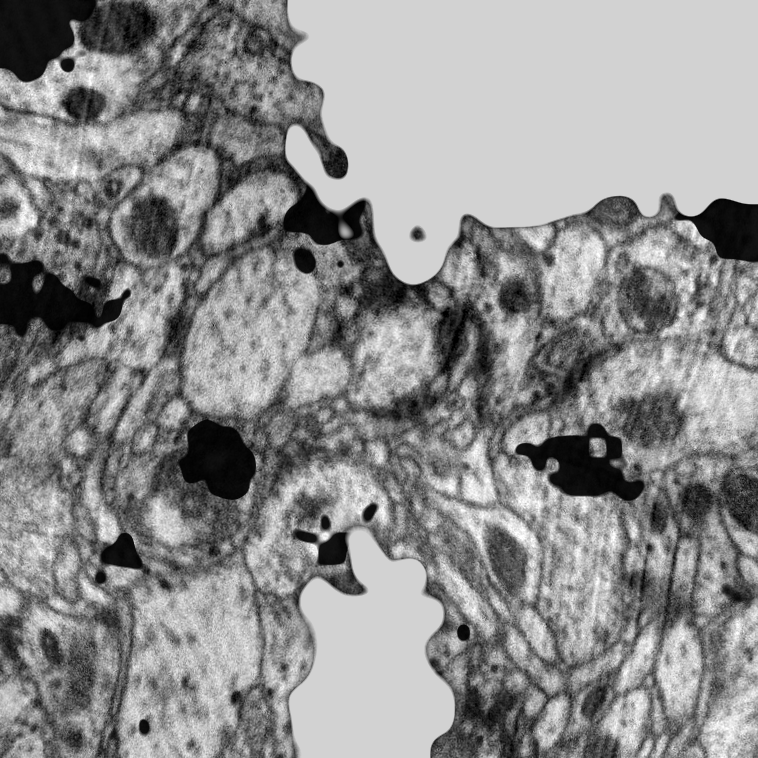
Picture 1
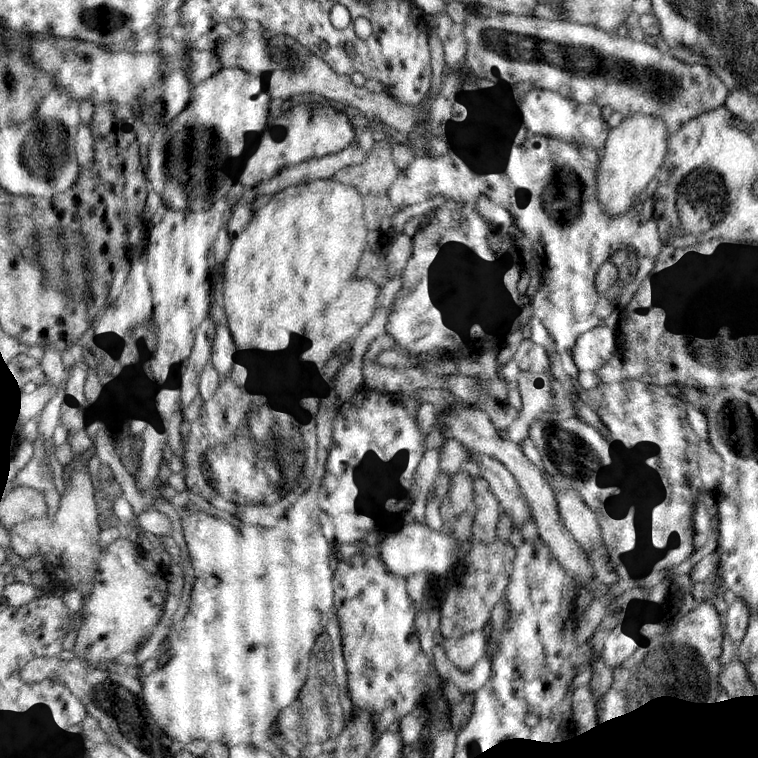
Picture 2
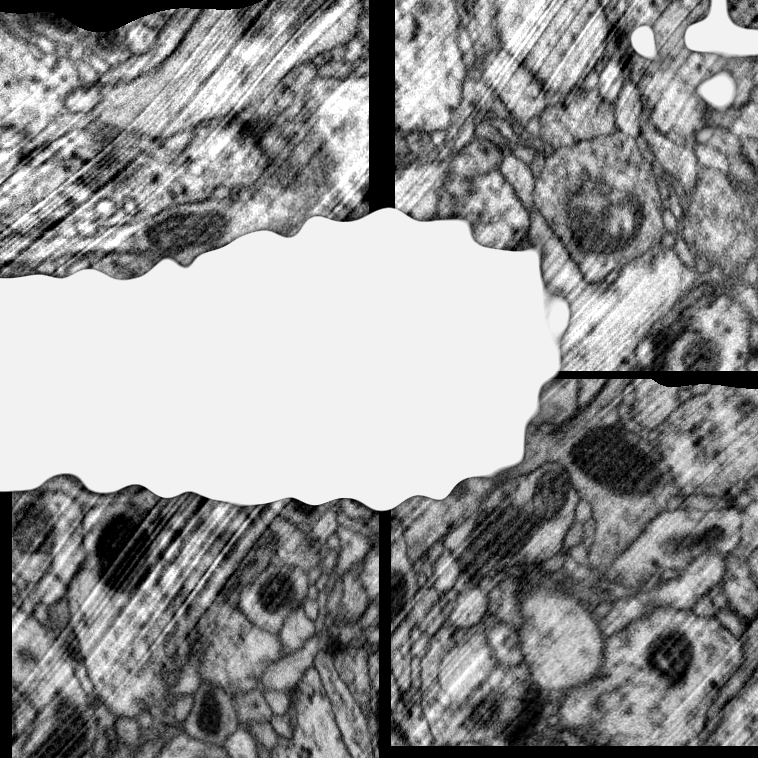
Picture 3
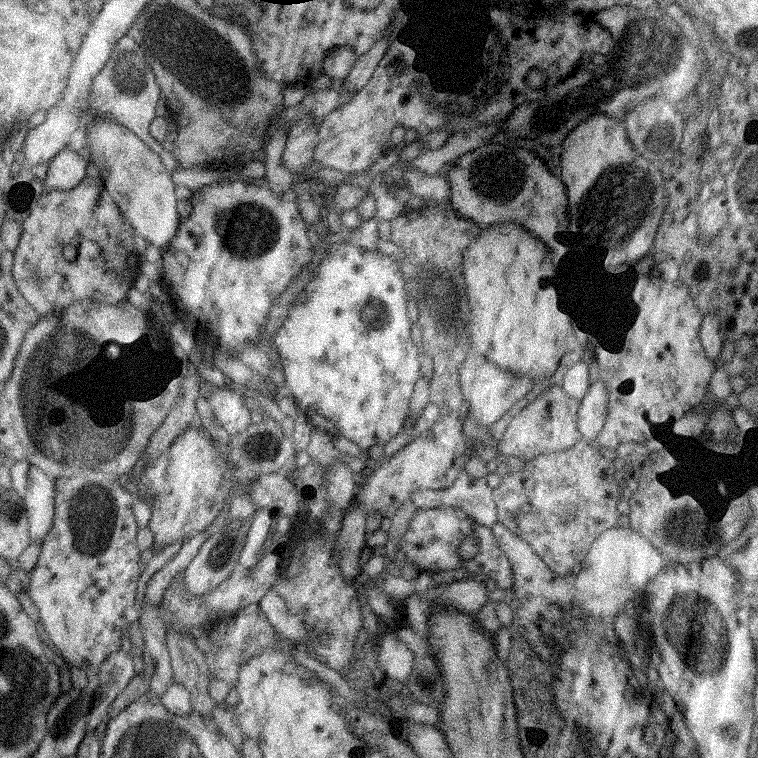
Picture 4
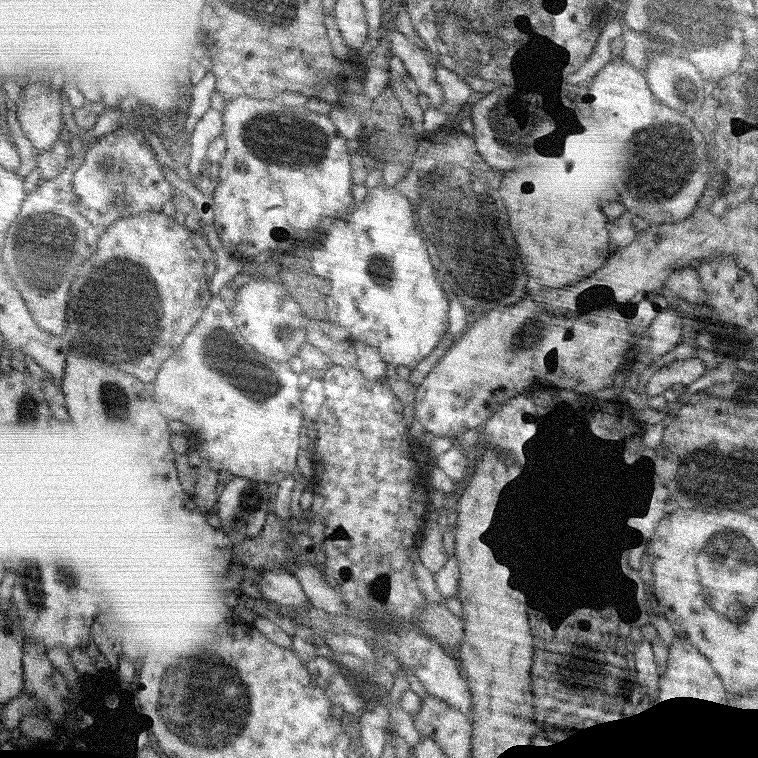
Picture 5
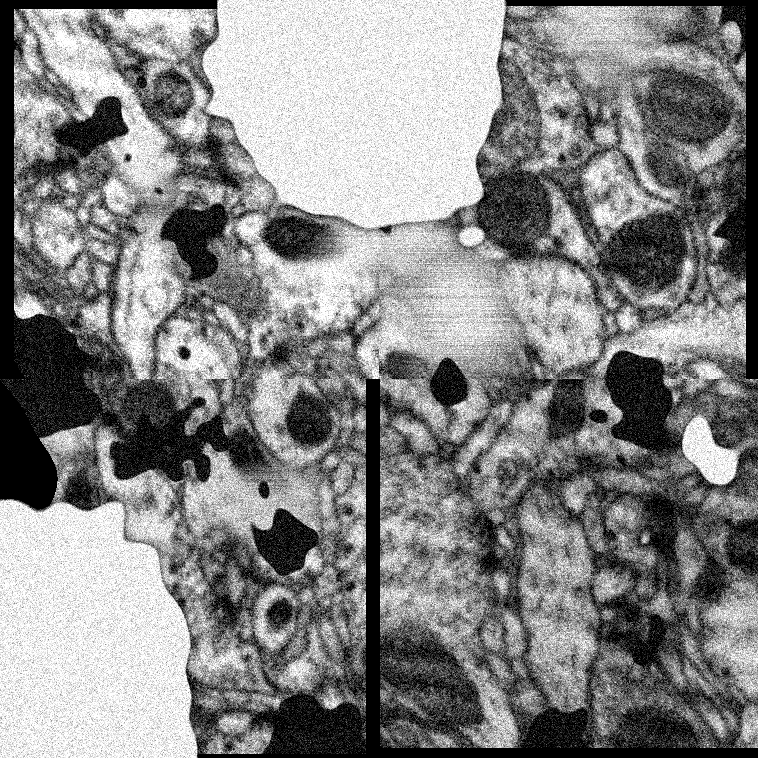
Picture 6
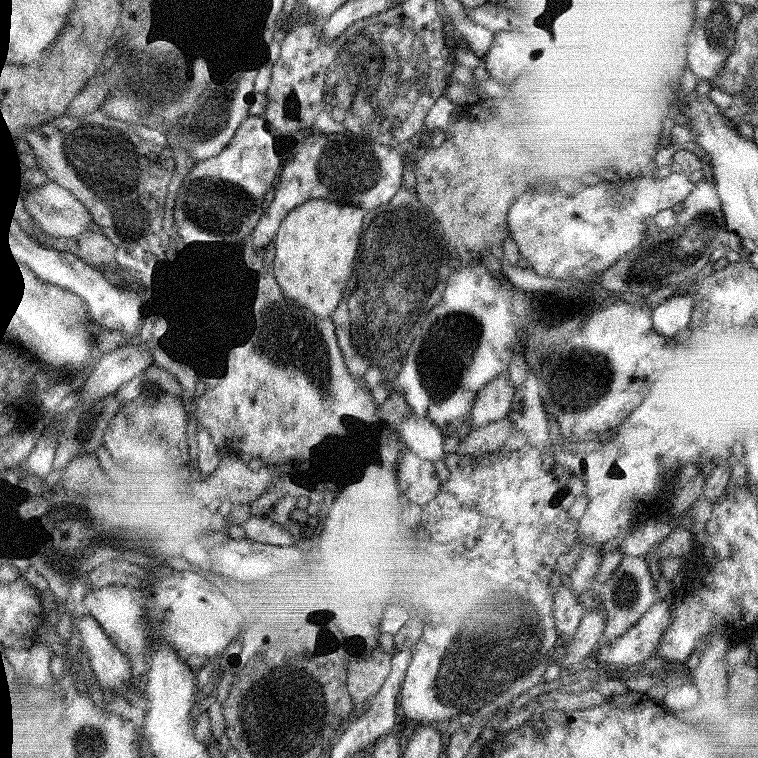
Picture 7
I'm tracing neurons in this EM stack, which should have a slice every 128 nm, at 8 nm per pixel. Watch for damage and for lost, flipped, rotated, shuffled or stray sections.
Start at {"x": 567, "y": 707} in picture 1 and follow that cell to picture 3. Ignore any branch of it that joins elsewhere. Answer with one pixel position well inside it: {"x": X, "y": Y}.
{"x": 241, "y": 747}

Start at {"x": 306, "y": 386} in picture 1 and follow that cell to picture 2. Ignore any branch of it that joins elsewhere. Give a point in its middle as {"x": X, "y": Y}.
{"x": 338, "y": 324}

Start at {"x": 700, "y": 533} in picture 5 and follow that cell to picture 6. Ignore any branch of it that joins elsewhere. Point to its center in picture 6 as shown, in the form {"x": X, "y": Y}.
{"x": 737, "y": 645}

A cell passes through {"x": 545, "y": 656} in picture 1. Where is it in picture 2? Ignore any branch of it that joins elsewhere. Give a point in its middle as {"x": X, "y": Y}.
{"x": 579, "y": 519}

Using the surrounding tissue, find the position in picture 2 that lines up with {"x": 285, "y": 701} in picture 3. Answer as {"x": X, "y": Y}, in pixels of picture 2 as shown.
{"x": 580, "y": 572}

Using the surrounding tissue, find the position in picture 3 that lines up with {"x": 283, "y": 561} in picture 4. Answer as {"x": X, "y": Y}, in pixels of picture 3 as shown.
{"x": 322, "y": 624}

